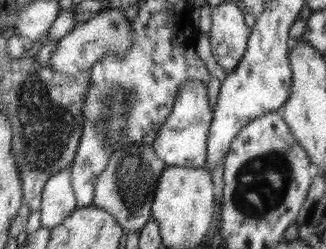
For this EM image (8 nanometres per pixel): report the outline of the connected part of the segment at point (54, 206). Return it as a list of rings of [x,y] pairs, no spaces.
[[[65,169],[51,176],[42,192],[42,226],[50,229],[58,227],[78,207],[71,171]]]

